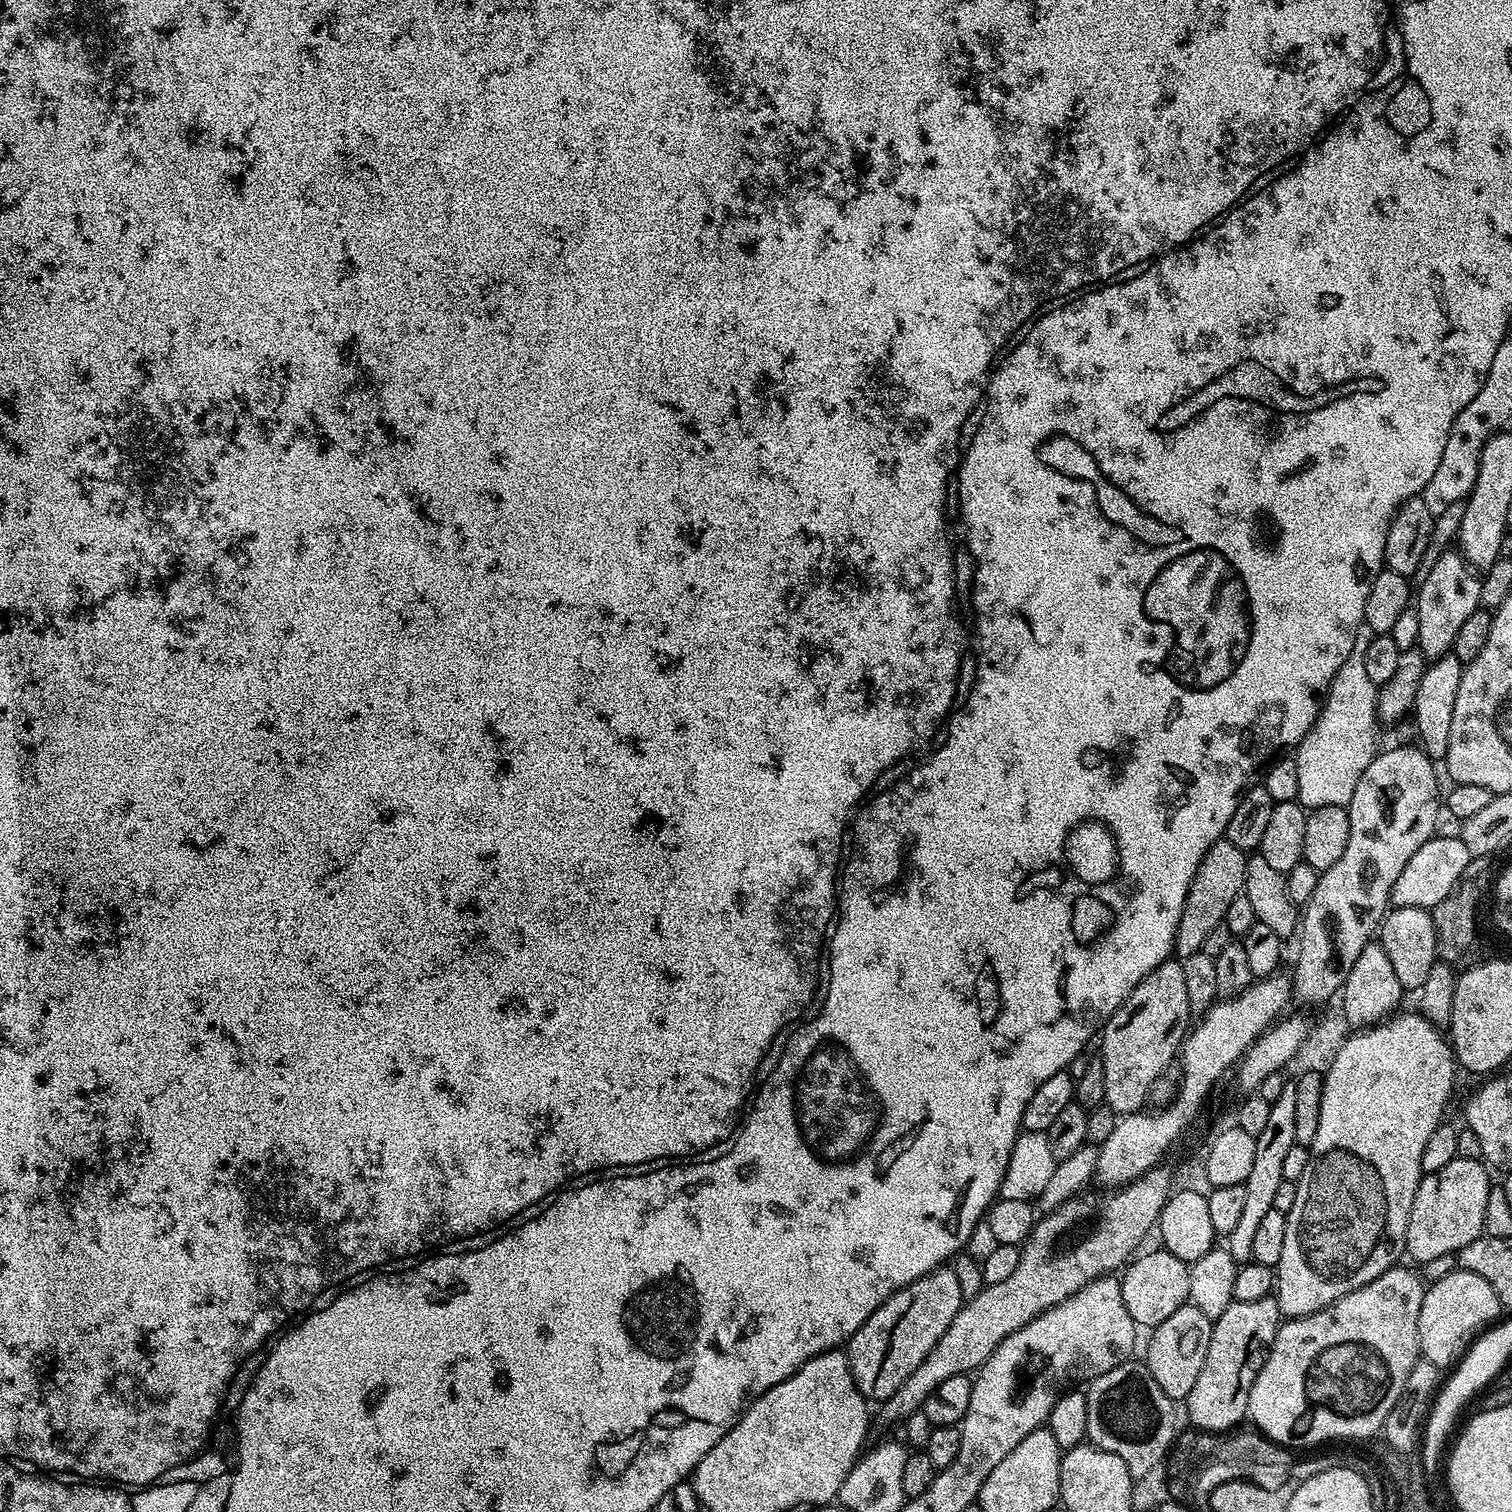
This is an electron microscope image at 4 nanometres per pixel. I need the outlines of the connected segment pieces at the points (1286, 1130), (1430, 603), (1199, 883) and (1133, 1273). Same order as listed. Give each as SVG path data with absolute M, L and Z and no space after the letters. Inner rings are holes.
M1285 1083L1282 1094L1279 1095L1277 1101L1273 1102L1270 1115L1266 1117L1266 1127L1262 1130L1262 1134L1255 1136L1254 1166L1250 1170L1250 1178L1243 1185L1246 1190L1246 1207L1240 1215L1238 1226L1234 1226L1234 1230L1230 1230L1230 1234L1226 1238L1226 1247L1230 1258L1234 1258L1237 1265L1246 1264L1252 1260L1254 1234L1262 1217L1273 1208L1272 1203L1274 1202L1274 1194L1278 1191L1278 1182L1284 1180L1282 1165L1285 1163L1285 1155L1289 1153L1292 1144L1296 1143L1294 1138L1295 1089L1295 1083Z
M1445 550L1438 562L1427 565L1423 576L1424 581L1414 592L1414 607L1418 614L1418 647L1425 661L1431 662L1451 653L1458 629L1481 607L1481 577L1456 550Z
M1221 838L1206 850L1198 870L1194 874L1194 882L1190 882L1190 890L1186 894L1186 902L1182 906L1182 918L1178 918L1178 930L1174 952L1177 957L1185 958L1203 949L1206 937L1214 930L1214 926L1223 924L1226 909L1230 902L1238 898L1244 891L1246 878L1246 862L1248 856L1229 840Z
M1163 1250L1146 1252L1137 1255L1123 1269L1119 1281L1122 1302L1126 1310L1130 1310L1130 1318L1141 1329L1151 1330L1157 1328L1162 1322L1166 1322L1166 1318L1170 1318L1174 1310L1189 1303L1190 1274L1188 1270L1190 1266L1182 1262L1182 1258L1174 1258L1174 1254Z

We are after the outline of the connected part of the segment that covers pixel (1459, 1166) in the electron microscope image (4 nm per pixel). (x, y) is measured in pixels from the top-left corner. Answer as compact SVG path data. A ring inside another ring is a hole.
M1457 1158L1447 1166L1442 1166L1442 1170L1421 1175L1404 1243L1407 1255L1412 1255L1417 1265L1430 1262L1430 1258L1442 1258L1460 1252L1462 1246L1470 1246L1474 1238L1484 1235L1486 1197L1493 1186L1493 1181L1488 1180L1487 1171L1489 1169L1480 1160Z

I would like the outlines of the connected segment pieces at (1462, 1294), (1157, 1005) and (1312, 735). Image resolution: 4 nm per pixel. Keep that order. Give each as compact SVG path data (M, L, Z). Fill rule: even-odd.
M1457 1270L1446 1274L1446 1278L1431 1281L1425 1287L1422 1298L1422 1310L1418 1314L1418 1342L1420 1343L1420 1356L1425 1360L1434 1362L1442 1370L1448 1370L1461 1360L1471 1347L1473 1341L1489 1326L1497 1323L1502 1305L1498 1294L1494 1294L1494 1286L1486 1282L1486 1278L1478 1278L1478 1274Z
M1179 959L1164 960L1114 1010L1098 1036L1102 1074L1106 1074L1104 1104L1117 1117L1141 1111L1149 1103L1151 1087L1160 1076L1173 1067L1178 1053L1190 1031L1188 1016L1193 1015L1187 997L1187 978Z
M1358 638L1350 658L1338 670L1323 697L1320 712L1314 726L1294 749L1298 770L1298 794L1296 800L1305 809L1318 806L1347 806L1354 798L1354 786L1362 778L1362 770L1370 766L1378 751L1376 745L1376 694L1377 685L1372 684L1363 666L1363 654L1368 640Z

